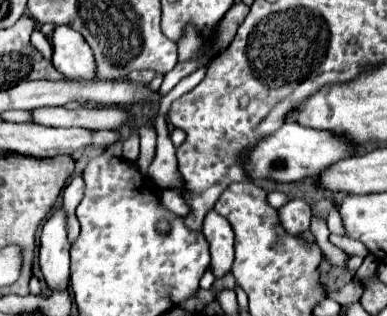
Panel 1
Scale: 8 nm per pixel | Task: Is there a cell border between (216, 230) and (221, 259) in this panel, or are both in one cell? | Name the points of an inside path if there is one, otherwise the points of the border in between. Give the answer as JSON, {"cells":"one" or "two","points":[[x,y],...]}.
{"cells":"one","points":[[220,242]]}

